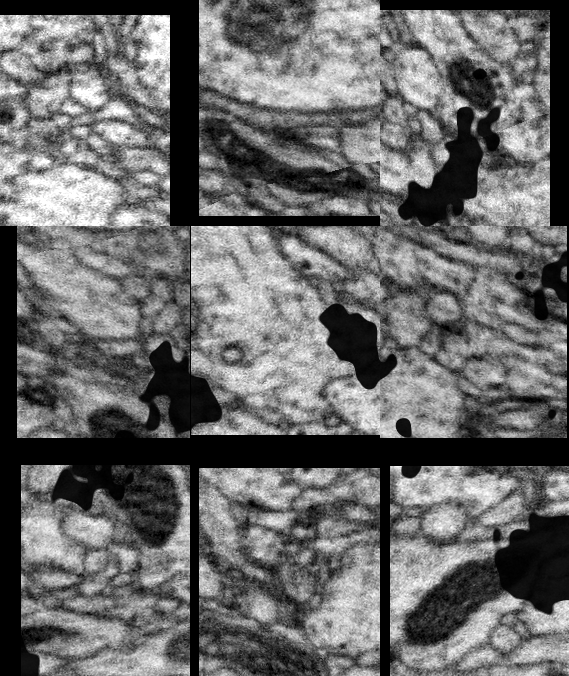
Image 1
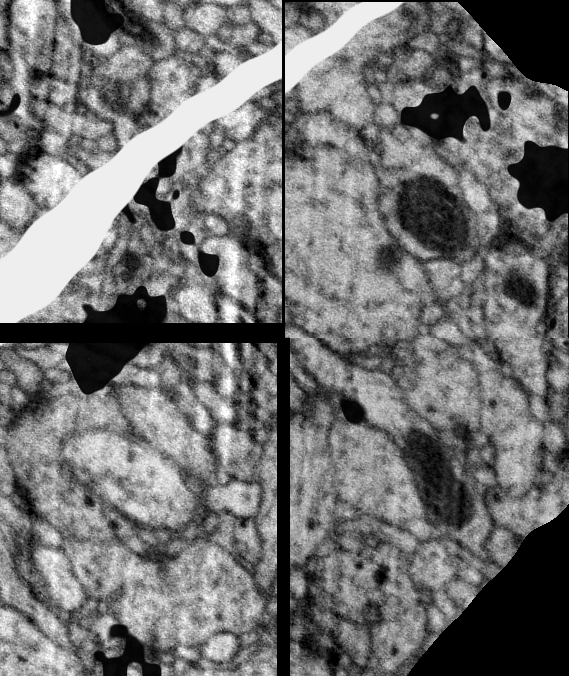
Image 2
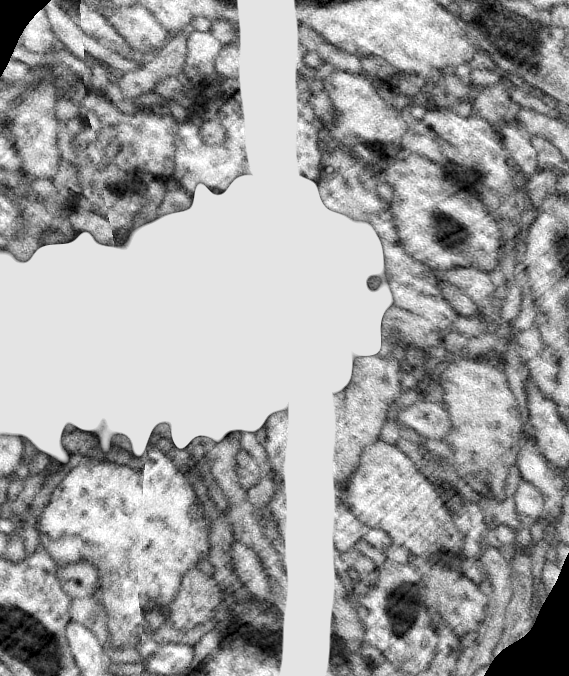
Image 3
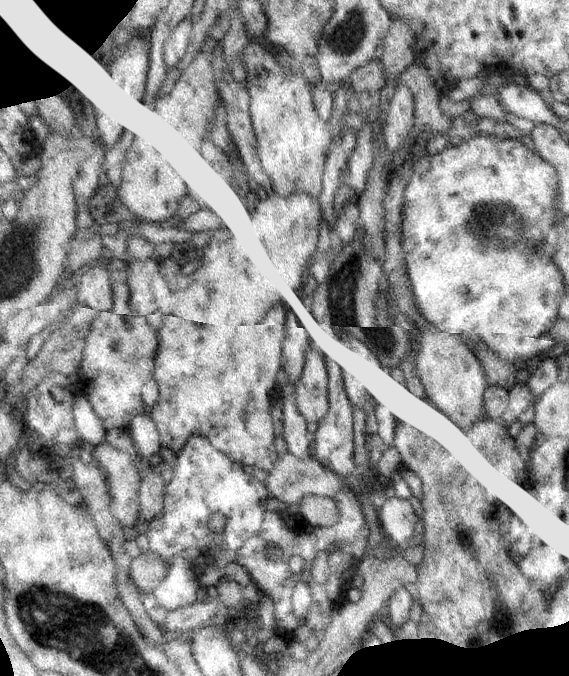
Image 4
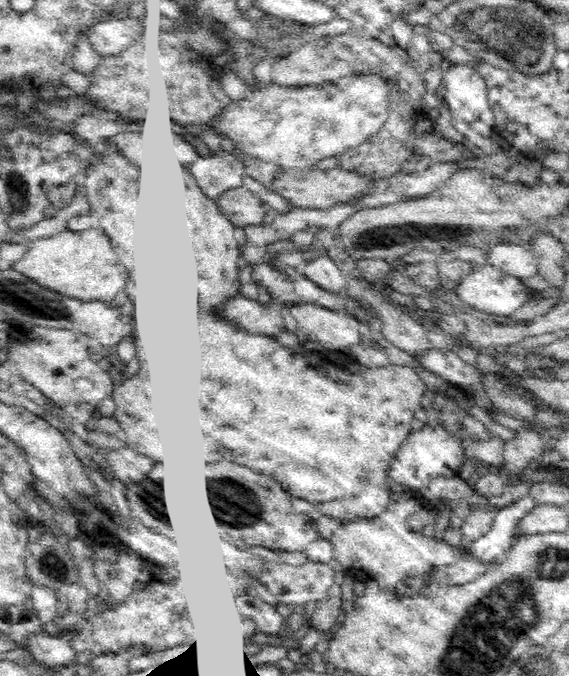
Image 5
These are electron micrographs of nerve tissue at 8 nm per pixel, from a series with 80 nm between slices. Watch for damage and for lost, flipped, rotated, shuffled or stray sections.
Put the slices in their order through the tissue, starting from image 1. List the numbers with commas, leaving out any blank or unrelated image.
1, 4, 3, 5, 2

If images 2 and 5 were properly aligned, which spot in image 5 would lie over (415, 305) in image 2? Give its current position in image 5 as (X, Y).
(129, 417)

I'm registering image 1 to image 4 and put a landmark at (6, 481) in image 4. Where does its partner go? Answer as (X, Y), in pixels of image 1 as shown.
(302, 615)

